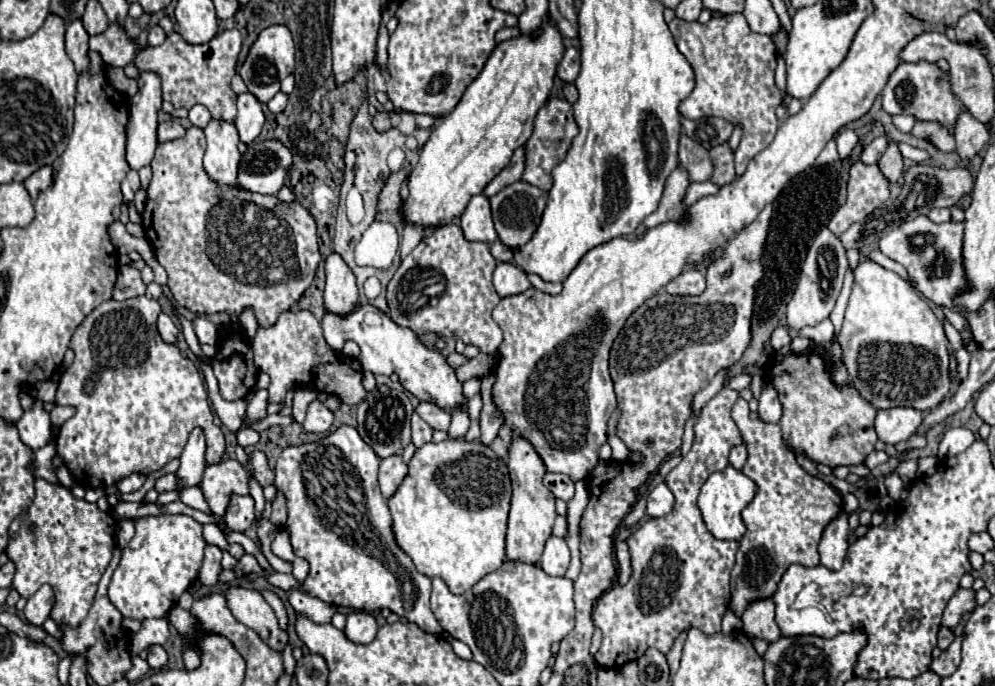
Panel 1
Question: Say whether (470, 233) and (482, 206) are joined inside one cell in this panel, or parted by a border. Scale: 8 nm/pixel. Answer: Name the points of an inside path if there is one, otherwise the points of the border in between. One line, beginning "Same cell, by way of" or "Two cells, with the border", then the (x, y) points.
Same cell, by way of (476, 220)

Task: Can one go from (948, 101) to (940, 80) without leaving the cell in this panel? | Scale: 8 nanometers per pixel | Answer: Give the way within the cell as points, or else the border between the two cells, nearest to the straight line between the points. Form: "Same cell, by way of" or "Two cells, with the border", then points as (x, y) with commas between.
Same cell, by way of (943, 91)

